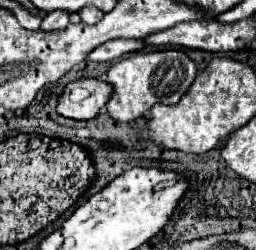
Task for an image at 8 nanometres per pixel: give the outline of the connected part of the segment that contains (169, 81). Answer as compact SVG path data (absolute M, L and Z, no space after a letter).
M176 48L130 54L108 70L108 82L114 86L114 94L110 96L106 110L118 122L132 122L144 116L156 102L176 104L194 82L196 72L196 64Z

